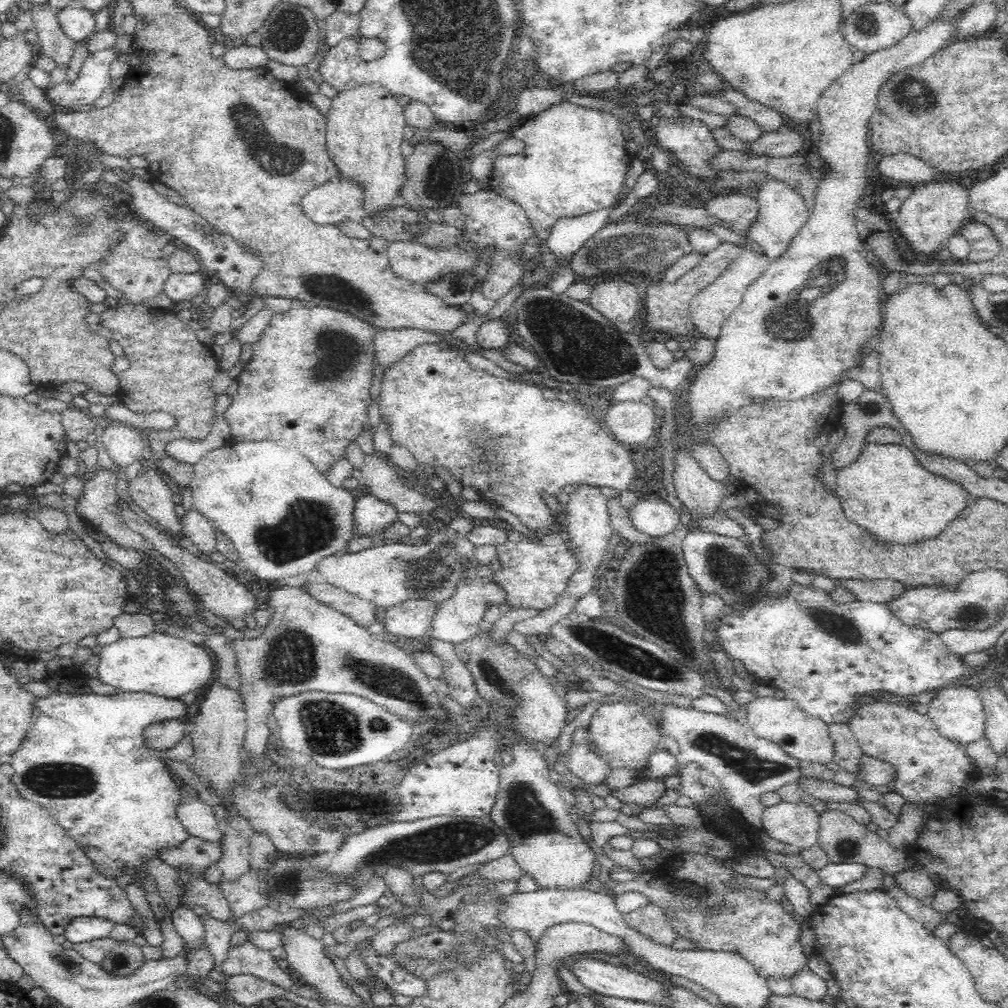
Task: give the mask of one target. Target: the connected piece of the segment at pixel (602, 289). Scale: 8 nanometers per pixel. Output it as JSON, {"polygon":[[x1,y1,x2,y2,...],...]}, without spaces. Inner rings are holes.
{"polygon":[[614,276,614,280,602,280,598,284,592,284,588,304,591,308,596,309,600,314,604,315,613,323,625,327,630,327,638,315,641,307,641,296,636,290,636,286,632,282,628,282,628,277]]}

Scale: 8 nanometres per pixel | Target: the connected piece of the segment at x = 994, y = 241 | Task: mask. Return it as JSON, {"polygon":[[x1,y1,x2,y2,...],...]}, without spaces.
{"polygon":[[966,221,961,227,961,235,968,241,969,253,966,262,990,262,1001,251,999,240,979,222]]}

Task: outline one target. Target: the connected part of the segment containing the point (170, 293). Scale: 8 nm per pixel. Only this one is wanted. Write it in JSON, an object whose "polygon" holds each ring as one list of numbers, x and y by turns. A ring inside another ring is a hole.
{"polygon":[[171,272,168,280,164,282,164,294,172,303,192,301,205,290,205,282,208,277,204,272,194,274,177,274]]}

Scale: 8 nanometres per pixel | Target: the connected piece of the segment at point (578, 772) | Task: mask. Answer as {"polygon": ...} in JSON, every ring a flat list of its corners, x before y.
{"polygon":[[574,744,567,762,572,774,586,784,605,783,612,770,611,765,588,744]]}

